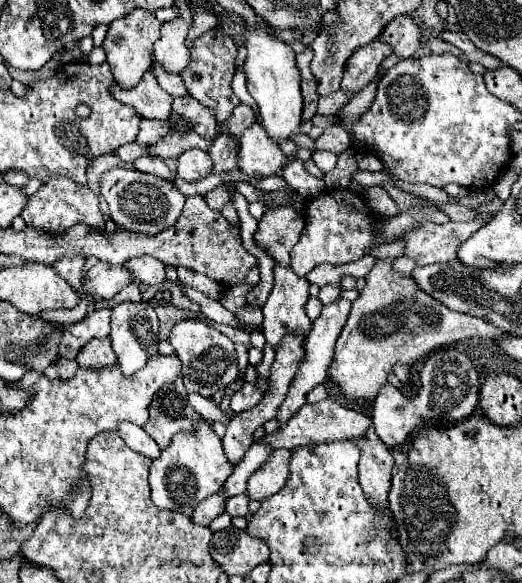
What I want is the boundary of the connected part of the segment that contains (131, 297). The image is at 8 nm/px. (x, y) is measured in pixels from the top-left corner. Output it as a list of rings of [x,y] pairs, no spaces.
[[[136,283],[132,285],[126,285],[120,293],[116,293],[116,297],[112,297],[110,301],[102,301],[98,307],[114,307],[122,301],[142,301],[142,295],[140,295],[140,287]]]

